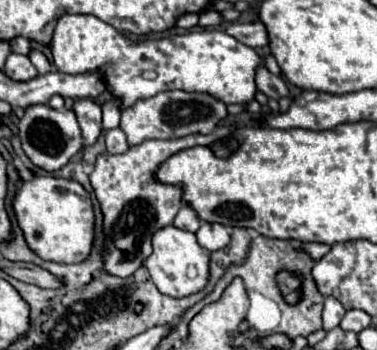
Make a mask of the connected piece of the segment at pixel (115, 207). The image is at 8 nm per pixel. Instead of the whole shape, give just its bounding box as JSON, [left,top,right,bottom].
[90,128,236,278]

